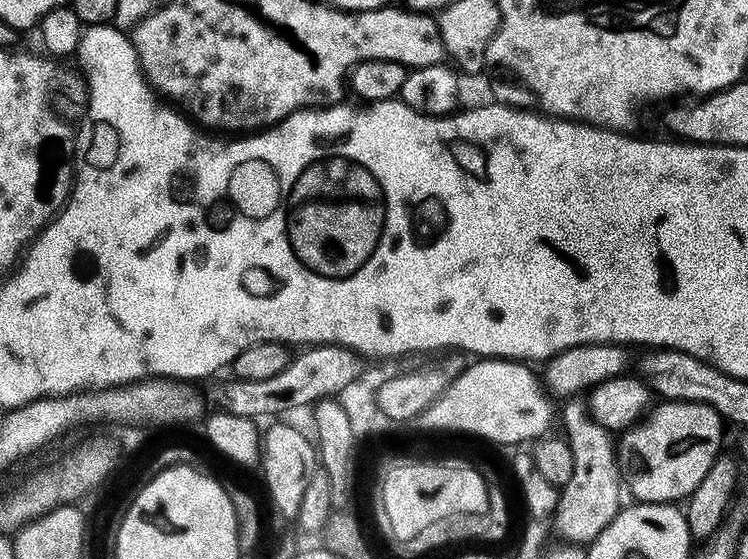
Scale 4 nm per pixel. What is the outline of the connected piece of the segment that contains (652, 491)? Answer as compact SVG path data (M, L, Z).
M681 400L657 403L639 424L632 425L623 433L615 445L616 462L620 466L620 478L627 495L629 492L633 501L642 504L671 504L688 498L721 454L720 443L724 440L724 428L726 429L725 421L705 404Z

